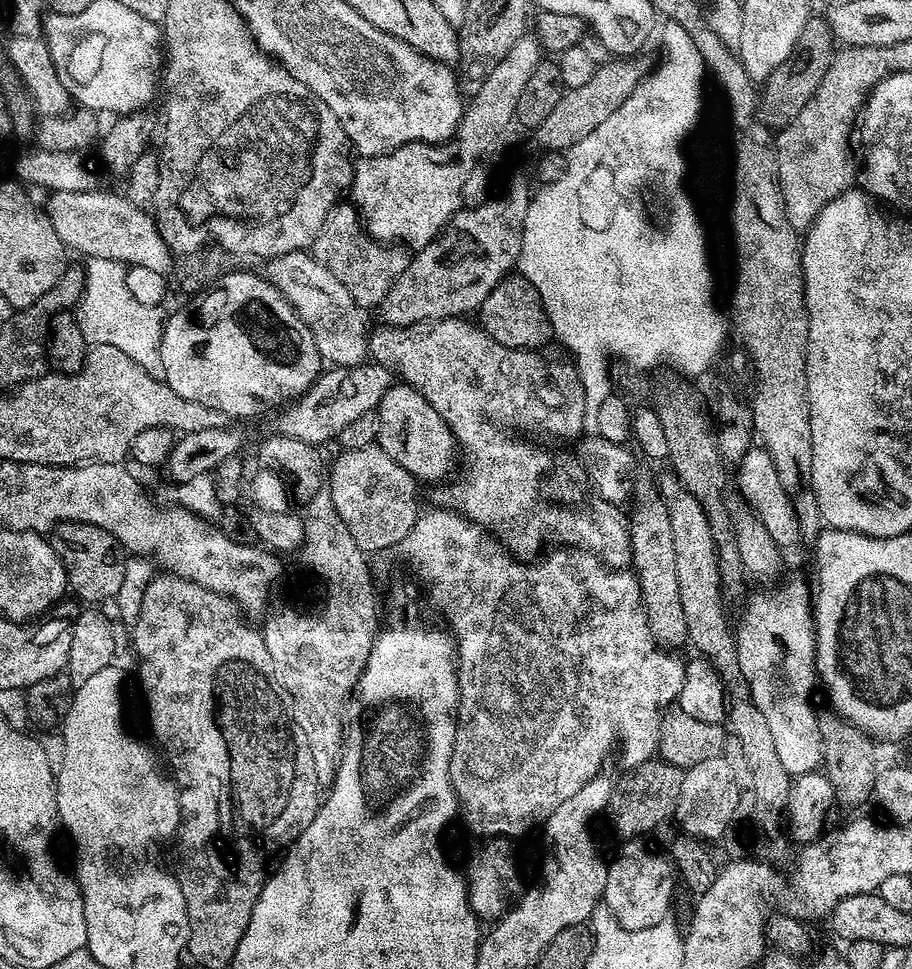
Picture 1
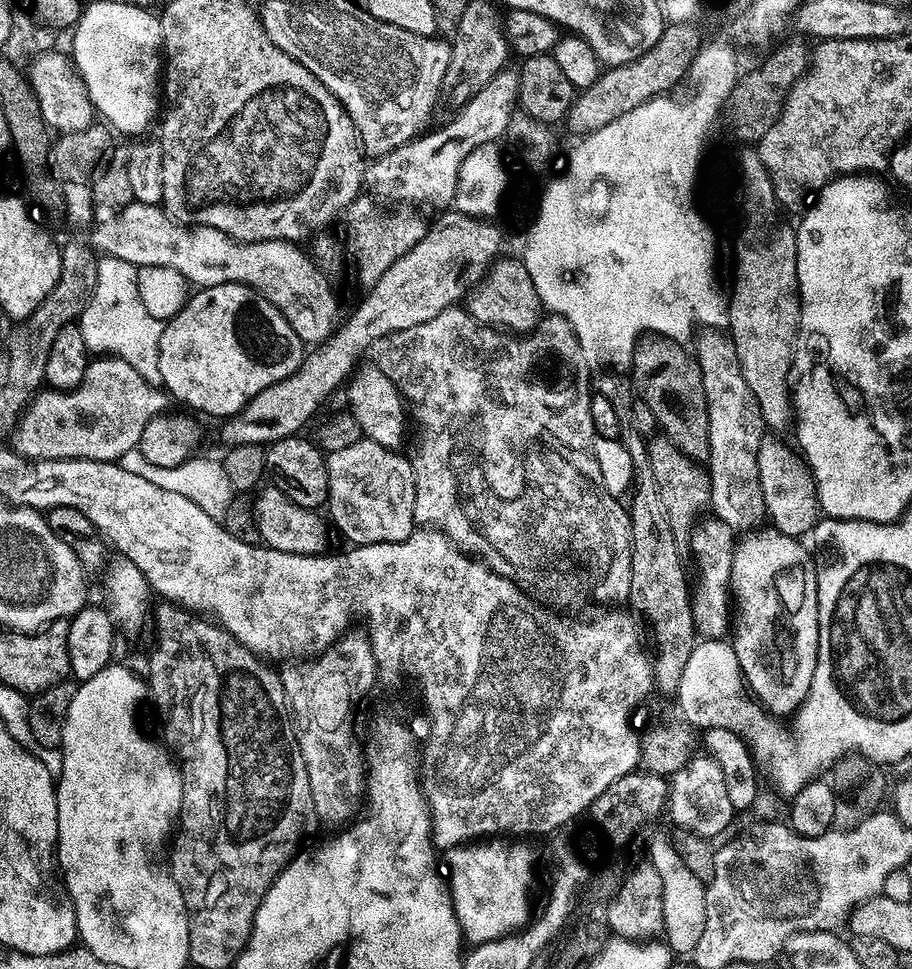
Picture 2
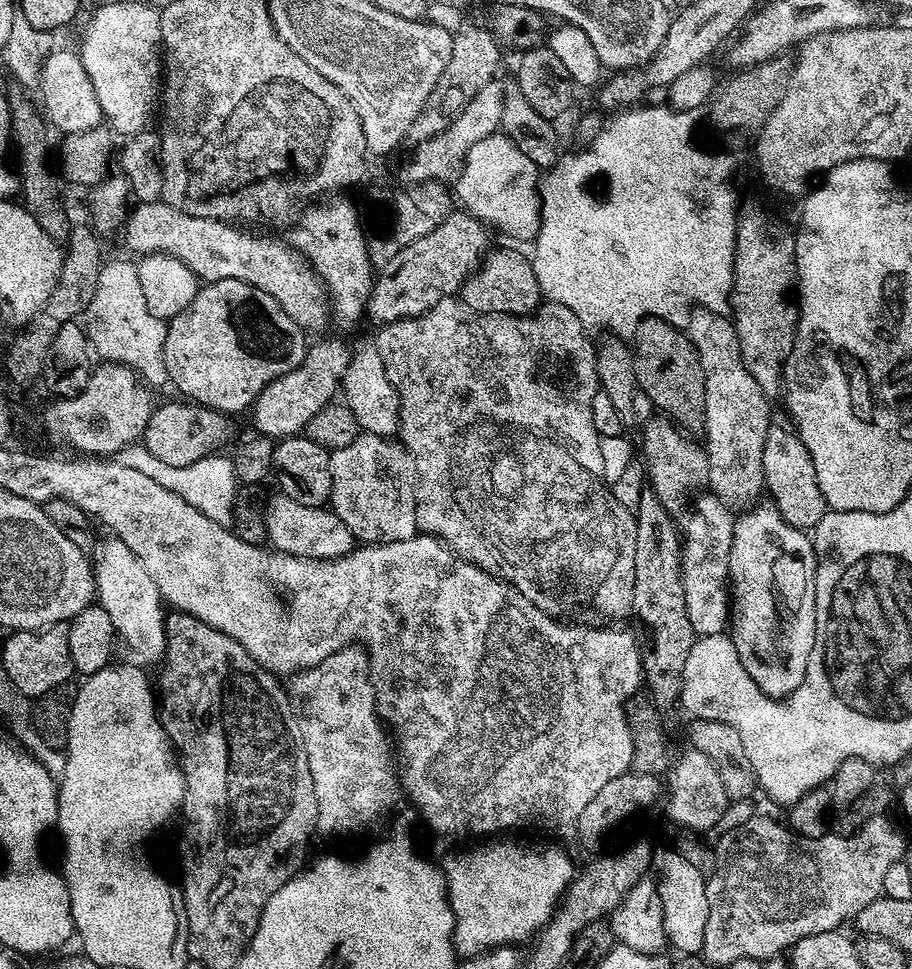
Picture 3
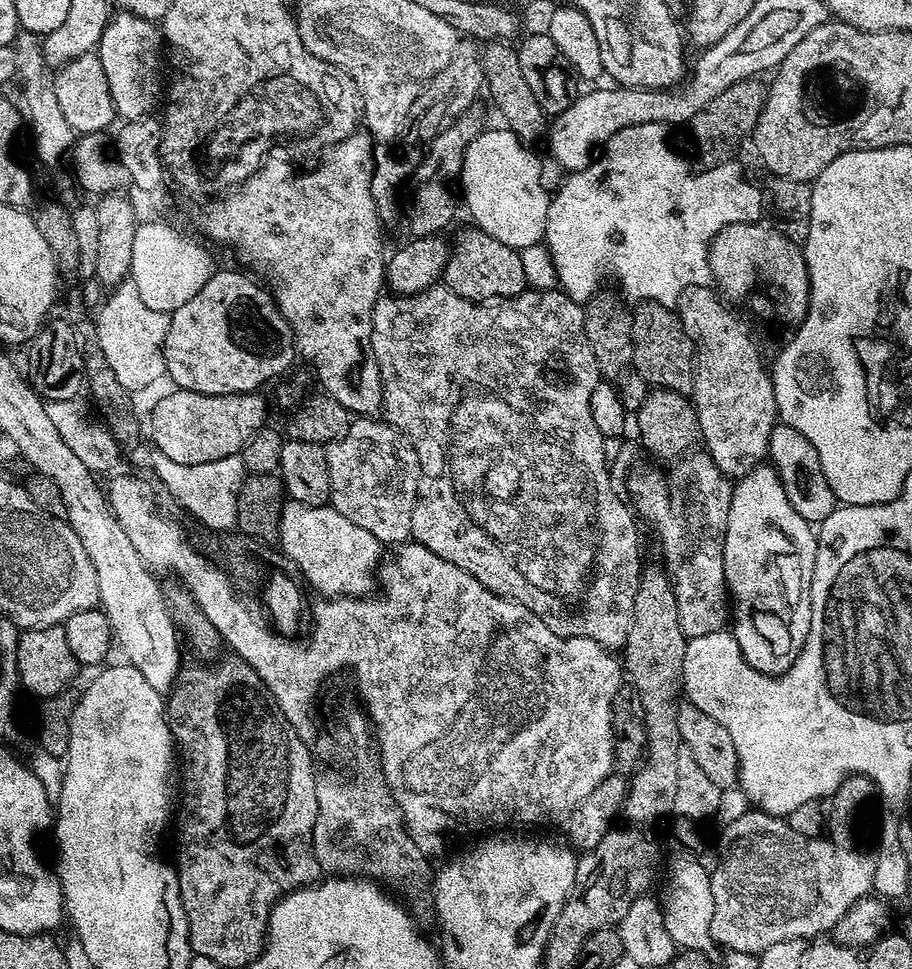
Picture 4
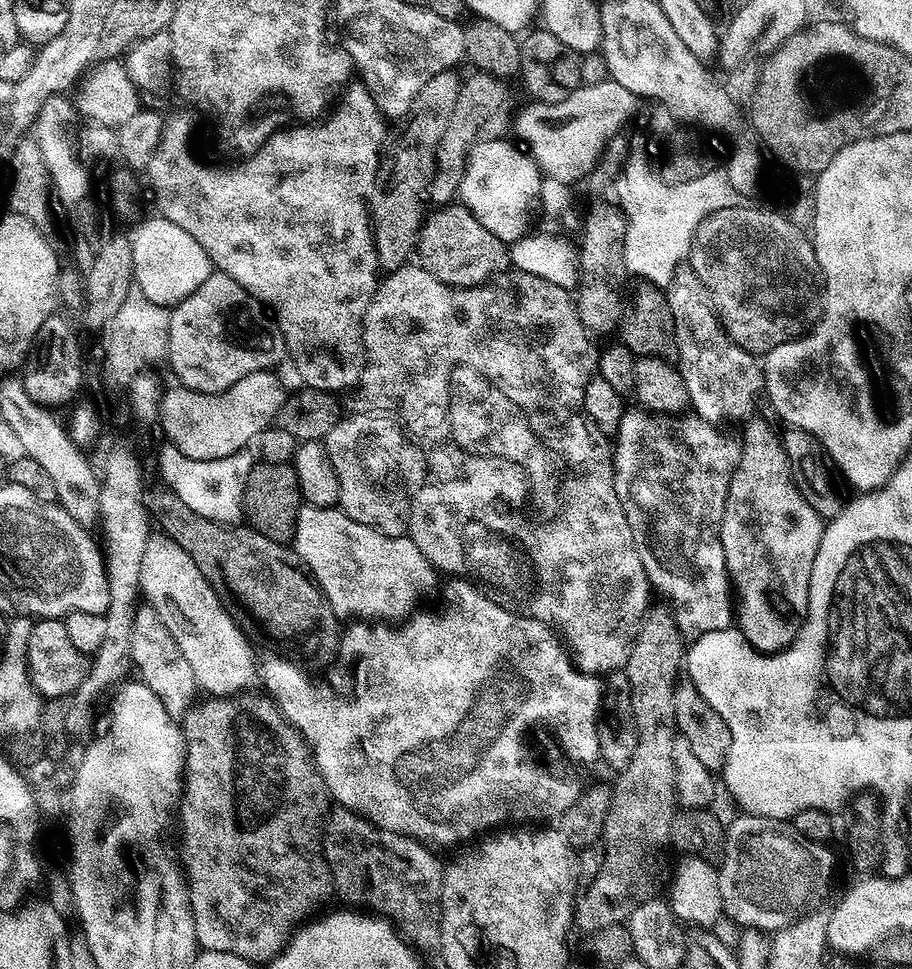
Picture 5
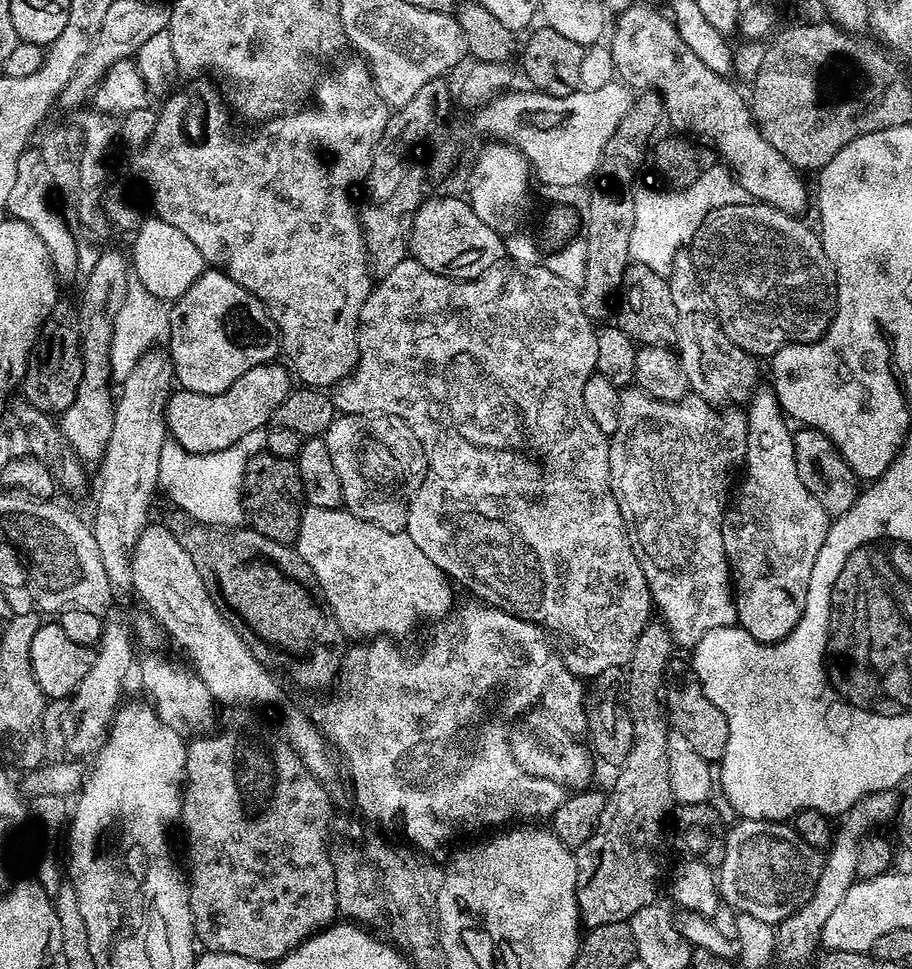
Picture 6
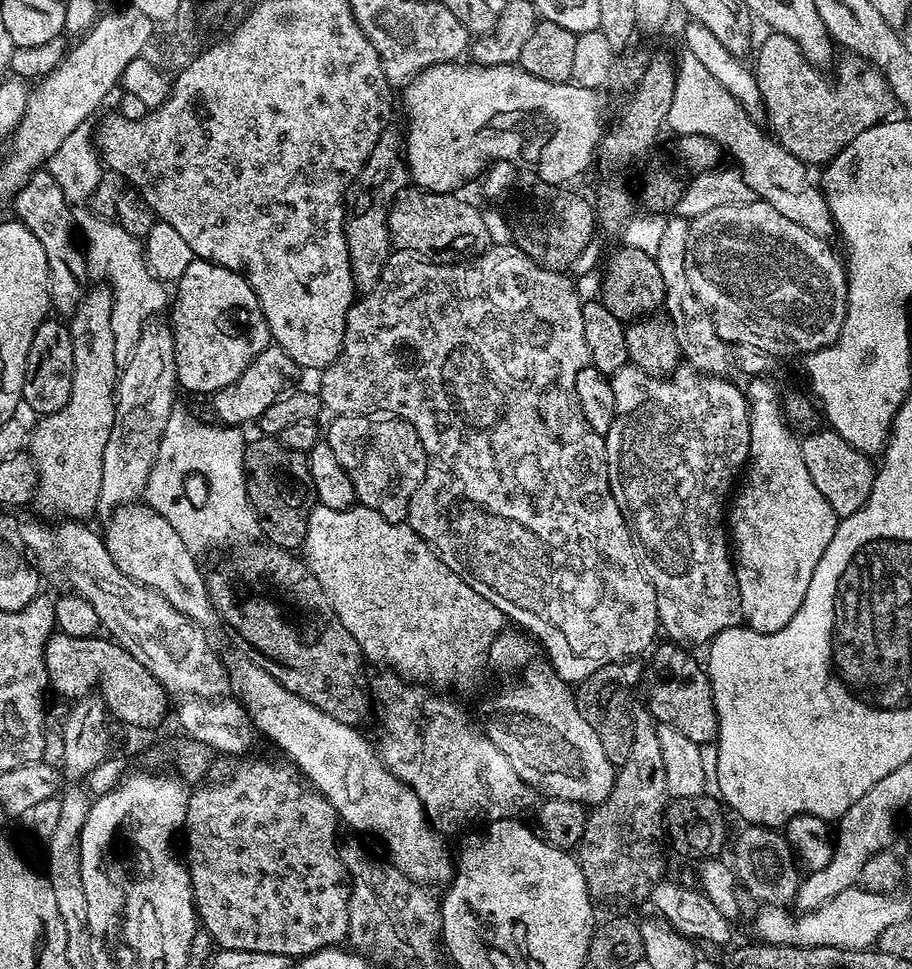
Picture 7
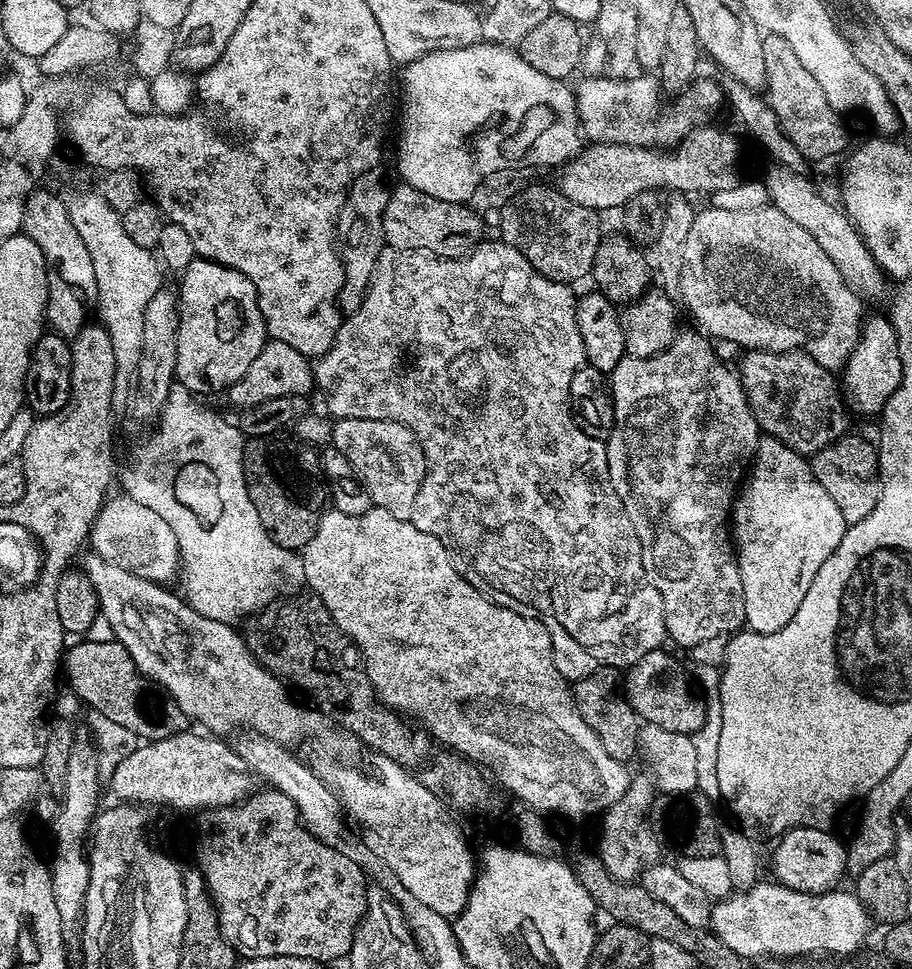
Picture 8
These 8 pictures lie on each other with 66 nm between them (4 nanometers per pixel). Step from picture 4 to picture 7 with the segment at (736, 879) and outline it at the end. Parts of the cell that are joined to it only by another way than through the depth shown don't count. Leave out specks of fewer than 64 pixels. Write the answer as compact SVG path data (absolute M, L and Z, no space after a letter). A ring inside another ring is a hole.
M748 826L745 829L736 840L734 871L739 887L744 892L748 891L754 899L761 900L761 905L791 905L800 889L802 868L792 851L792 845L788 843L787 835L783 831L763 826Z

